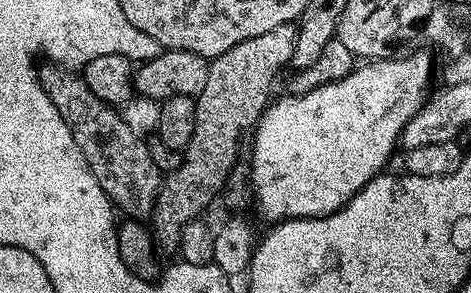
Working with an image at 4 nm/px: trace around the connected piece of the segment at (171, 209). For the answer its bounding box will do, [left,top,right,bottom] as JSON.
[150,23,296,255]

